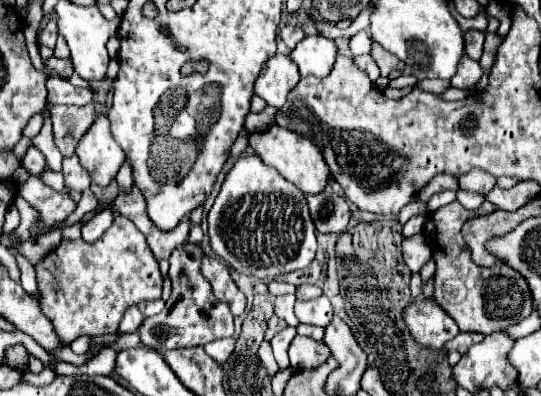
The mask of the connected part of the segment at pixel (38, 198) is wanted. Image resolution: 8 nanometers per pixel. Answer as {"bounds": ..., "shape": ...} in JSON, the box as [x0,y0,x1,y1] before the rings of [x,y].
{"bounds":[18,176,76,228],"shape":[[[30,176],[24,184],[20,184],[18,196],[40,212],[42,228],[50,228],[52,224],[66,220],[76,208],[76,202],[68,194],[46,186],[40,176]]]}

